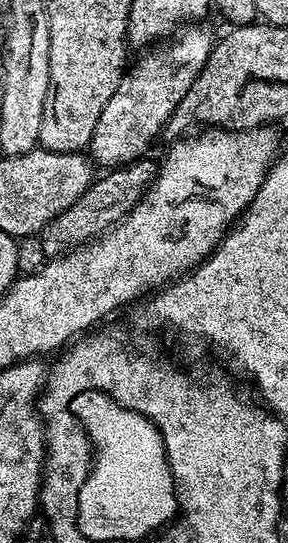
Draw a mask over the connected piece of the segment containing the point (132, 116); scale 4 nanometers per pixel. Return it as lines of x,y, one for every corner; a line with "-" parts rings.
205,25
186,26
184,29
178,30
168,41
150,46
144,53
138,54
141,56
138,57
137,64
134,67
132,64
127,73
122,74
119,89
115,89
115,93
111,93
111,101
107,101
107,105
103,105
103,113
99,113
99,122
95,125
95,133
87,148
88,154
100,166
102,163
102,168
123,167
126,163
132,163
133,160
142,158
148,152
145,150
152,145
153,138
164,132
165,122
173,116
175,105
179,105
179,101
183,101
187,89
191,89
191,85
195,85
195,77
199,77
203,65
207,65
207,57
213,52
215,35
201,26

